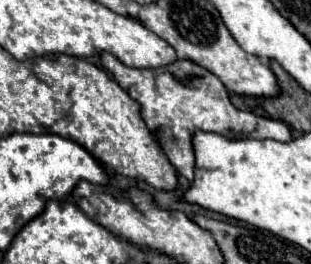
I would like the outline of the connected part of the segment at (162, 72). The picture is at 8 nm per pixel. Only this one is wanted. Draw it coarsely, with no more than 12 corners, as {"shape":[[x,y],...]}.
{"shape":[[189,59],[101,65],[141,105],[171,165],[193,179],[195,129],[291,139],[283,121],[231,105]]}

